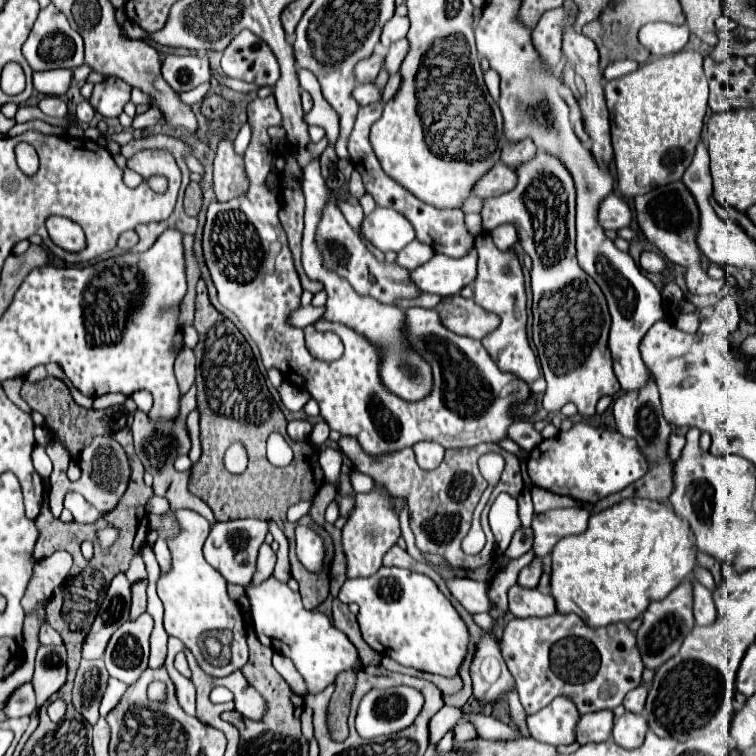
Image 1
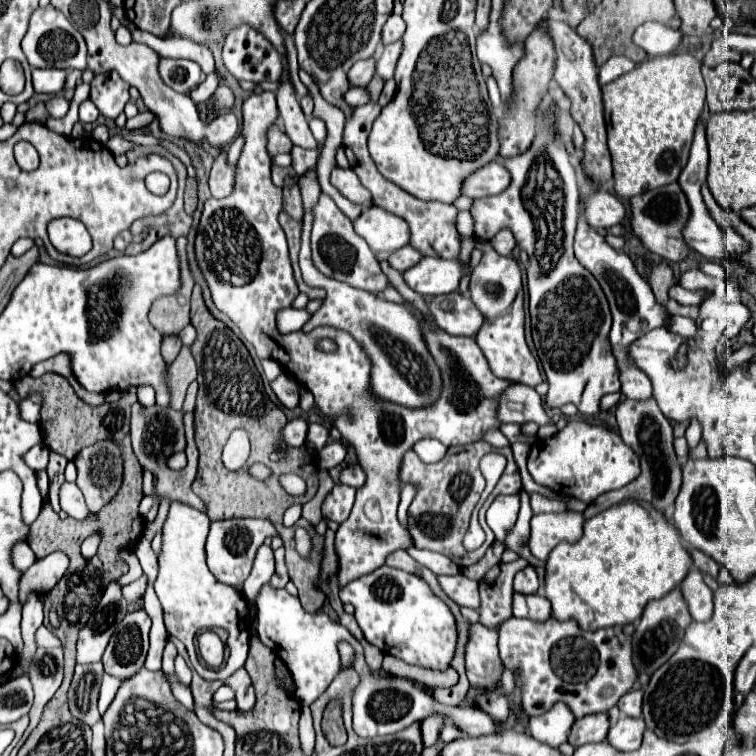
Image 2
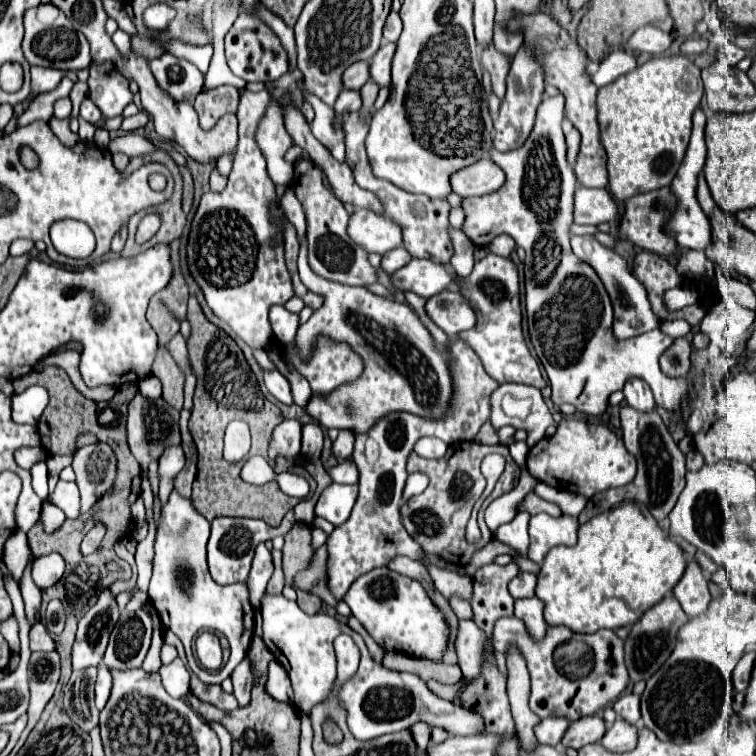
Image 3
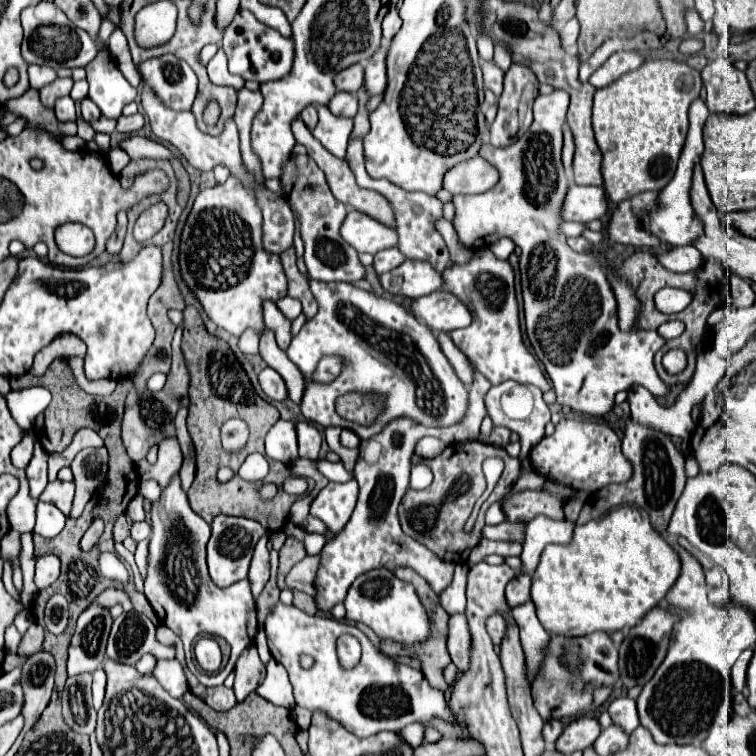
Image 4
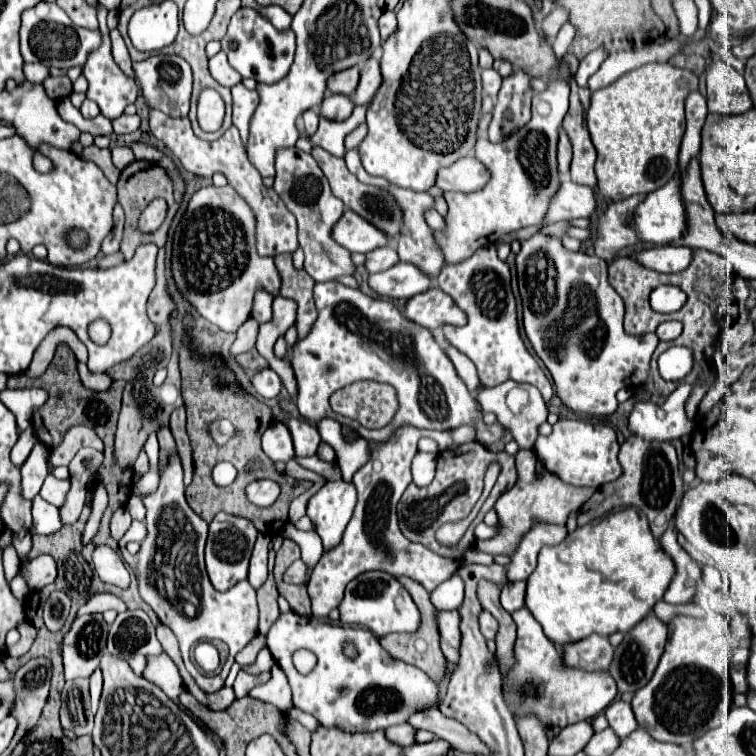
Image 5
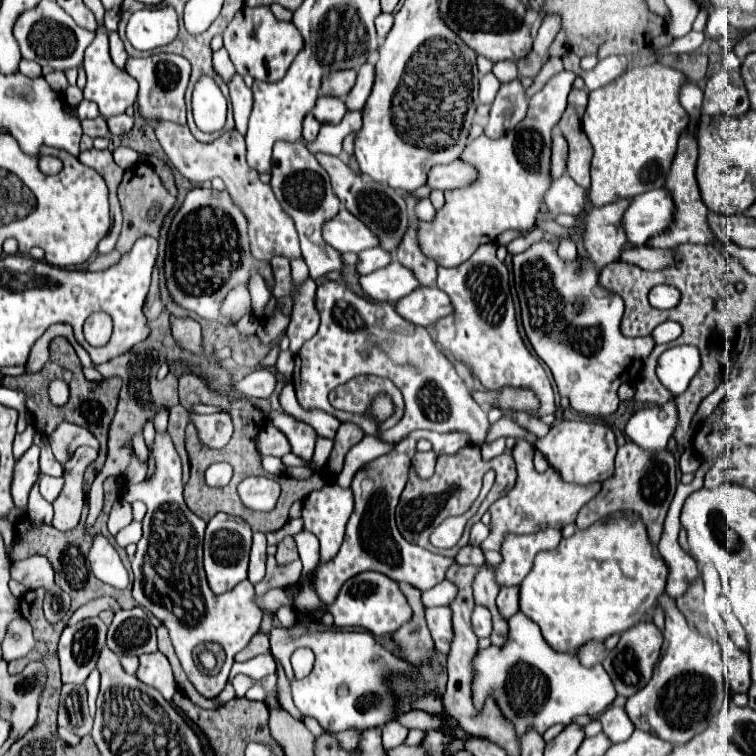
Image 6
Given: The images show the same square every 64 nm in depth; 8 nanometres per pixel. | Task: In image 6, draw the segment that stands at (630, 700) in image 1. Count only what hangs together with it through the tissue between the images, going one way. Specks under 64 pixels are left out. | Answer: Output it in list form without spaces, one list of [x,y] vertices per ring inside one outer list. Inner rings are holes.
[[[606,708],[598,720],[602,724],[602,732],[612,744],[628,740],[628,736],[634,732],[634,726],[628,720],[624,708]]]

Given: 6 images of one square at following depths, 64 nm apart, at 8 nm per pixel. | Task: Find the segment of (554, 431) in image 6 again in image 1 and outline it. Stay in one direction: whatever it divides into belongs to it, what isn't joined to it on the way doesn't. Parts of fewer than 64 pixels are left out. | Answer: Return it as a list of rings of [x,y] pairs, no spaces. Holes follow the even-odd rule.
[[[584,422],[574,424],[550,440],[542,440],[528,454],[528,474],[538,488],[588,504],[596,504],[604,496],[620,492],[644,476],[646,470],[648,464],[644,464],[644,456],[640,456],[634,440],[620,436],[616,430],[598,430]]]

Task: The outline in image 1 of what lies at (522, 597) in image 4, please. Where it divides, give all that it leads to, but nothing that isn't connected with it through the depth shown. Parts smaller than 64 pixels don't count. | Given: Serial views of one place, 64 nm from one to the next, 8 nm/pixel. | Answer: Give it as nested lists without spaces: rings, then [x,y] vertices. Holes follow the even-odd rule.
[[[534,558],[532,564],[526,566],[518,574],[518,586],[522,586],[522,588],[536,588],[538,580],[540,580],[540,574],[542,574],[542,560]]]

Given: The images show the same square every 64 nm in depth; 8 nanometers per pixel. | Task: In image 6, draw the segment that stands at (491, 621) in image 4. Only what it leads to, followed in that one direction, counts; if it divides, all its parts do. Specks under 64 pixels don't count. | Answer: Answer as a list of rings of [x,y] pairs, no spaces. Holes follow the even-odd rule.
[[[474,606],[472,610],[472,630],[478,638],[488,638],[492,632],[490,612],[486,606]]]

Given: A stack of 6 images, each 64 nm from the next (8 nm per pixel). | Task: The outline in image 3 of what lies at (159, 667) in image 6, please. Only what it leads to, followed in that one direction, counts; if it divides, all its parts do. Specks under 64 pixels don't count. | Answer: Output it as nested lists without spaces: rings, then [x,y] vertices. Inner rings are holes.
[[[180,658],[160,666],[160,678],[165,690],[174,698],[183,698],[190,690],[190,674]]]

